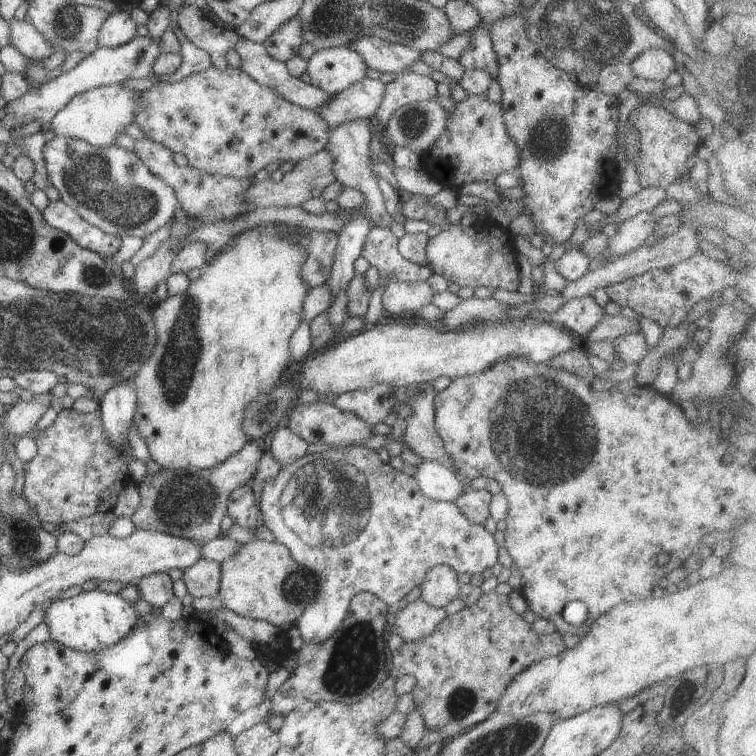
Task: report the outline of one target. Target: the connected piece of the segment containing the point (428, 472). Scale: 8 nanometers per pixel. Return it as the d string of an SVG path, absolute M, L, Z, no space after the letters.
M423 459L414 478L417 480L424 496L435 501L455 502L463 493L463 484L457 474L447 466L436 461Z

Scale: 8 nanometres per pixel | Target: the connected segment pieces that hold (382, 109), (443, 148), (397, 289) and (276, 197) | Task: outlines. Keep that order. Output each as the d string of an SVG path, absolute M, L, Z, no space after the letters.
M408 70L385 84L380 106L374 115L385 130L387 120L397 108L414 101L436 99L438 97L436 88L438 88L437 82L431 77L421 76Z
M486 94L468 95L466 99L457 102L451 113L447 114L446 124L445 130L421 155L422 169L434 175L442 186L457 189L473 181L492 180L518 166L520 162L519 150L505 130L502 105L488 100Z
M398 281L388 283L382 295L387 316L412 314L423 306L430 305L436 292L428 281Z
M323 149L304 160L298 161L295 167L287 172L279 182L271 181L269 178L250 185L243 199L249 207L255 209L262 207L300 207L302 202L320 196L324 188L336 180L332 155L326 149Z

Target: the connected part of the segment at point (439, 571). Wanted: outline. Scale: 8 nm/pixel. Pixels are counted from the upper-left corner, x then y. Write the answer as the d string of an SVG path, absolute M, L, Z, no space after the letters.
M446 565L433 566L420 584L421 599L435 607L445 607L458 597L458 574Z

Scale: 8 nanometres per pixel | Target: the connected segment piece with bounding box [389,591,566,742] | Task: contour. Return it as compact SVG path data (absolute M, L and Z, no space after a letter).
M490 591L480 595L470 607L446 615L432 634L414 642L404 642L400 647L389 652L389 675L397 679L402 675L414 675L416 680L411 692L422 713L428 728L439 728L443 742L452 740L480 721L486 720L497 710L499 698L509 682L533 662L560 654L566 646L561 634L556 631L549 635L539 635L532 630L521 613L517 613L508 595Z

